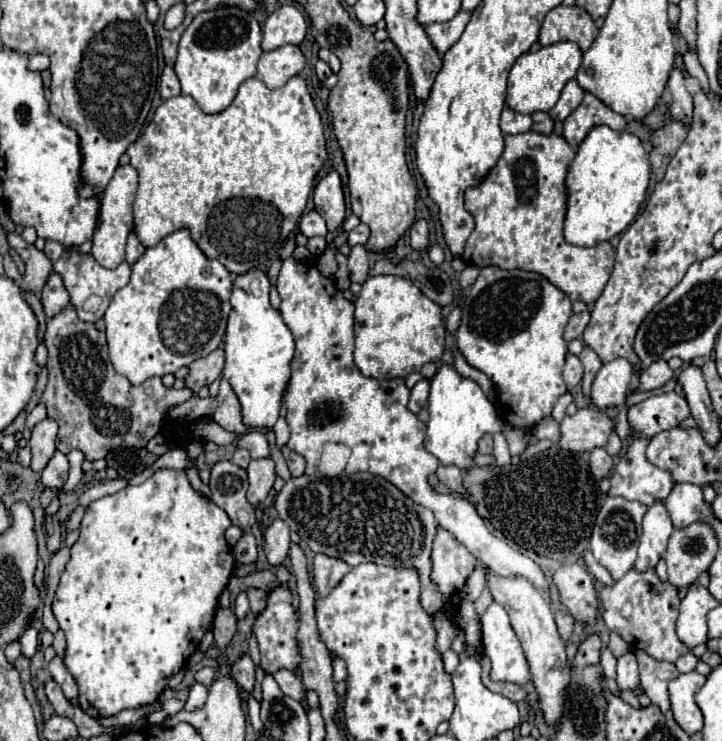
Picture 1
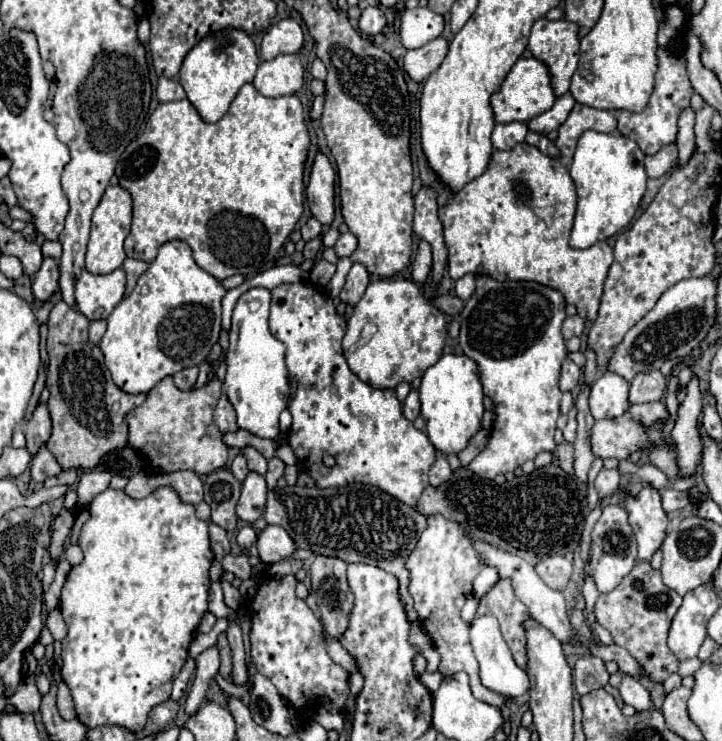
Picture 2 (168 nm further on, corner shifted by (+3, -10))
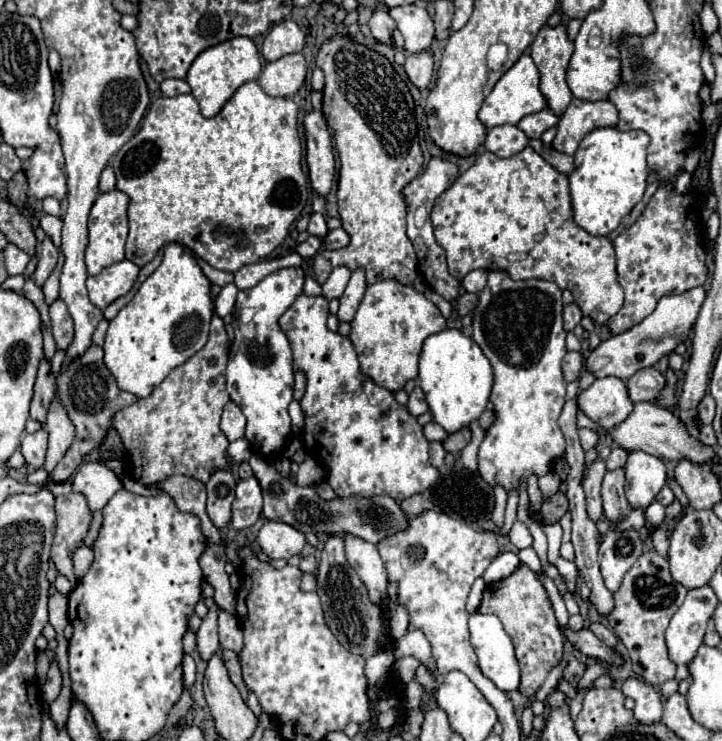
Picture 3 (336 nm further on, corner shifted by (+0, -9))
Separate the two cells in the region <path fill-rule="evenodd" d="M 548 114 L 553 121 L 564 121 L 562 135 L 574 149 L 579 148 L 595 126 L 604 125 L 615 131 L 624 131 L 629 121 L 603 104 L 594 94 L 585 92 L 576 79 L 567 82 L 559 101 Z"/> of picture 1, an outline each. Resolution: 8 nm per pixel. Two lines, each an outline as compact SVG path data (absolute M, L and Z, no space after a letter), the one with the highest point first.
M571 79L561 91L559 101L549 110L549 115L553 121L564 121L571 112L575 111L583 102L585 90L579 86L576 79Z
M586 92L581 105L564 120L562 135L571 148L578 149L595 126L604 125L615 131L624 131L628 121L603 104L594 94Z

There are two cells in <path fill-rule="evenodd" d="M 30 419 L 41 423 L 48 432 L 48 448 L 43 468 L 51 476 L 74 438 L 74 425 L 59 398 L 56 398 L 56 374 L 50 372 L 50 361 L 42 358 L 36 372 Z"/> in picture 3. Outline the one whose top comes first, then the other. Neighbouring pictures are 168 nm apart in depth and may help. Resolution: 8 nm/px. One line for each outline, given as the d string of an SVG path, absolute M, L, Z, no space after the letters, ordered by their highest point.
M42 358L36 372L34 395L30 404L30 419L46 428L47 414L56 399L56 374L50 372L50 361Z
M59 398L51 403L47 414L46 431L48 432L48 448L43 468L51 476L54 467L69 449L75 431Z

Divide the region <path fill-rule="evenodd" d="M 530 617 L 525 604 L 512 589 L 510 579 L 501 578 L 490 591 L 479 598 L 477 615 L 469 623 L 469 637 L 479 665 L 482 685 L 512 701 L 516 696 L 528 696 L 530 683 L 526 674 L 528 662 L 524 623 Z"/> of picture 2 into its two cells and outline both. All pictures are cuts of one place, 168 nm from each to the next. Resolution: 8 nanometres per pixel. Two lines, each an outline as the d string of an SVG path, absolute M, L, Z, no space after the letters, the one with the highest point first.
M499 579L483 598L479 598L477 615L487 614L498 619L502 637L510 647L512 657L520 668L526 669L528 656L524 623L531 617L528 608L516 597L510 579Z
M487 614L485 616L476 615L469 623L469 637L475 658L479 665L479 675L482 685L486 688L505 696L512 701L516 696L528 696L530 683L525 669L520 668L512 657L512 651L506 644L501 634L498 619Z

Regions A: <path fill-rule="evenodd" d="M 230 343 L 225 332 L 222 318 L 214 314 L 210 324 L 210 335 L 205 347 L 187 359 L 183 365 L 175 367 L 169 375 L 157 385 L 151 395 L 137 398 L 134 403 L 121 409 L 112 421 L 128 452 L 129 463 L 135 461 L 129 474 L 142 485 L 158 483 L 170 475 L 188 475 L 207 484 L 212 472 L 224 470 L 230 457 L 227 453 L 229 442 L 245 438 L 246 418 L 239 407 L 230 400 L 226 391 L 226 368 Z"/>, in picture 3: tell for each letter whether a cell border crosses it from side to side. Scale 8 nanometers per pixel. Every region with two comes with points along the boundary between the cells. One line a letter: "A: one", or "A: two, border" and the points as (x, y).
A: two, border (230, 400), (222, 408), (219, 420), (220, 430), (229, 441)

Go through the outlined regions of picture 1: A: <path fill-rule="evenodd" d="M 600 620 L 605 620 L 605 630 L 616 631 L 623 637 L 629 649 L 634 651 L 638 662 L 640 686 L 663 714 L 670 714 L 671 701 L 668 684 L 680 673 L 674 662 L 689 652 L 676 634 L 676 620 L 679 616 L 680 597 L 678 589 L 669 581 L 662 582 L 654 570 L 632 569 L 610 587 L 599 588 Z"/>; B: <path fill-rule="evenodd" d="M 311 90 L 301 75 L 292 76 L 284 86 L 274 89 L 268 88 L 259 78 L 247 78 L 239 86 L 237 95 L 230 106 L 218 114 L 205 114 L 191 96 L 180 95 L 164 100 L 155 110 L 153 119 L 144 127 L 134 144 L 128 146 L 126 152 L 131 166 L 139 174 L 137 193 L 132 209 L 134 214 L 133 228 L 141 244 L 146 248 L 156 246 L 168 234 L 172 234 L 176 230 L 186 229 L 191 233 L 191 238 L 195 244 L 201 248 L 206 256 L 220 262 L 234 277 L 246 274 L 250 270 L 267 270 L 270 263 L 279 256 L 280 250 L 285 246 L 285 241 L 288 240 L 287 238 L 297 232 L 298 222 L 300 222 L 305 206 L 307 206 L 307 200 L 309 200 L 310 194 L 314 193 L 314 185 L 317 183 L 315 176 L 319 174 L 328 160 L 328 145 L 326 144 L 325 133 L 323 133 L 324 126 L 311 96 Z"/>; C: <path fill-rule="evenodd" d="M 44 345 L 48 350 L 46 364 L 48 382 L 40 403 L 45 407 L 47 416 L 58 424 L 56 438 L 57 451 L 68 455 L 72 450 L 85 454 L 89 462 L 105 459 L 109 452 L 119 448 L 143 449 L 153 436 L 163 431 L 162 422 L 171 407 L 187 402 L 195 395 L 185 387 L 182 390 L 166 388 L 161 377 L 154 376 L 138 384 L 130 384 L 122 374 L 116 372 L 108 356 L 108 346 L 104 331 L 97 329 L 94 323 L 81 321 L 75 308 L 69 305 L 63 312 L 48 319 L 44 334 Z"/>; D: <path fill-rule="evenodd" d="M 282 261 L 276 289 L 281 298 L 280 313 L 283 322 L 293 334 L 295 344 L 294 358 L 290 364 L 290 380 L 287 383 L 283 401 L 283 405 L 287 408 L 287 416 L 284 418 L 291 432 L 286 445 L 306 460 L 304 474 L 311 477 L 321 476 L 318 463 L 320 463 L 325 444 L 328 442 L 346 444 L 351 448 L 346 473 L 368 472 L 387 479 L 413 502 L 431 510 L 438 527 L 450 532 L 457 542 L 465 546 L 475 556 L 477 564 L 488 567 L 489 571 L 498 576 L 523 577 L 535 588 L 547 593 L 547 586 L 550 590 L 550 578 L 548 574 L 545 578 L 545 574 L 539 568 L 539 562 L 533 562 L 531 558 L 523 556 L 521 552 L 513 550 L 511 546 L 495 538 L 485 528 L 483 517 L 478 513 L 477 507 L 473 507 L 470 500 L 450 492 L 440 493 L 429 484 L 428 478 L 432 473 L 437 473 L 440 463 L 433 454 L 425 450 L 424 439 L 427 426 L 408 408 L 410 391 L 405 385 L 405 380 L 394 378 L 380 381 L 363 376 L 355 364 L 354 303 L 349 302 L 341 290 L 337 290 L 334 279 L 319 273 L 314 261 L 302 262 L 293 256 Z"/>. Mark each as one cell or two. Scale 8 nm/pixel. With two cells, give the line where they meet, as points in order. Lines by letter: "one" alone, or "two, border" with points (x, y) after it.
A: two, border (633, 650), (642, 649), (655, 659), (671, 661), (673, 663)
B: one
C: one
D: one

